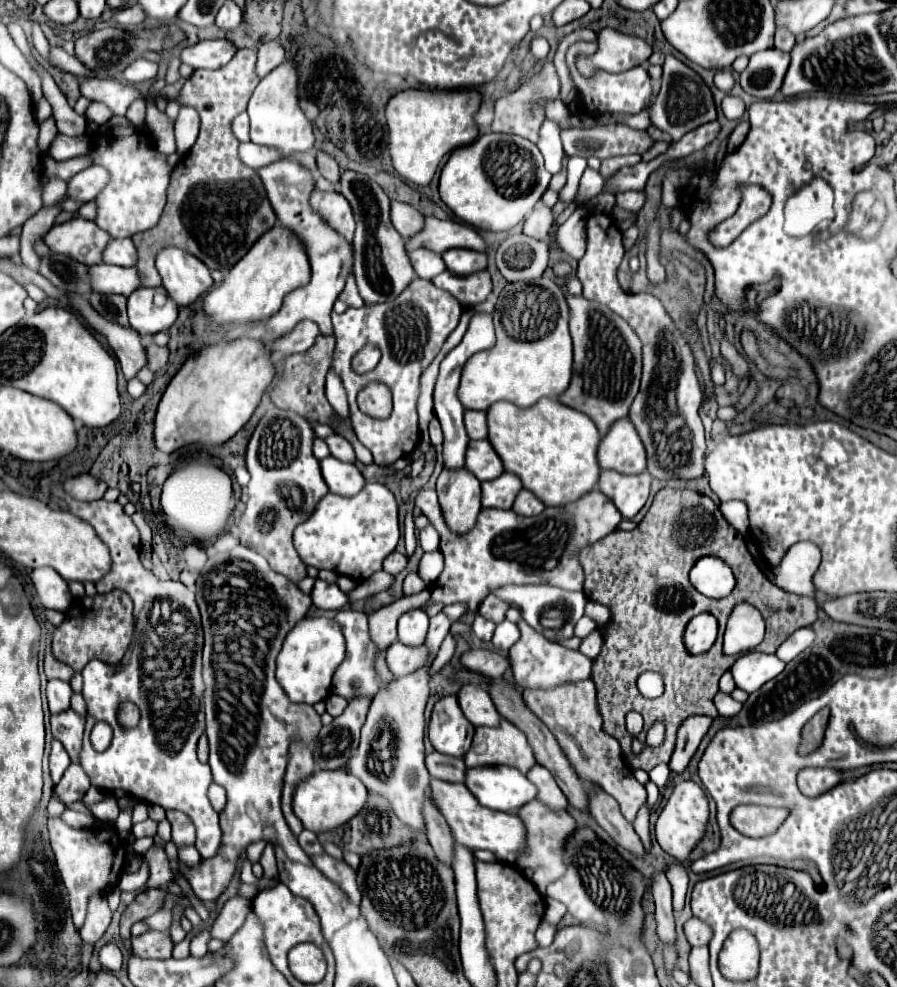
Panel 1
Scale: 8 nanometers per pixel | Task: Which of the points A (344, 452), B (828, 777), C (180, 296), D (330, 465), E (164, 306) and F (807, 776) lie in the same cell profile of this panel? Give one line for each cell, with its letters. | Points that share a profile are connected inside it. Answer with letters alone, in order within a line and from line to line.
A
B F
C
D
E

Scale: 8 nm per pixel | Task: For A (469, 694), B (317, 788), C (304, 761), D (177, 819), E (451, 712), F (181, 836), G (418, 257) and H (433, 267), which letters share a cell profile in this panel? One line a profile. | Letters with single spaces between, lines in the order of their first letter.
A
B
C
D F
E
G H

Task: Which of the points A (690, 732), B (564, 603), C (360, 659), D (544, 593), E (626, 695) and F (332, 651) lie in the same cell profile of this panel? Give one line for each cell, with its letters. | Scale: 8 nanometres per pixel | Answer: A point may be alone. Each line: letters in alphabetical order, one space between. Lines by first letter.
A
B D
C
E
F

